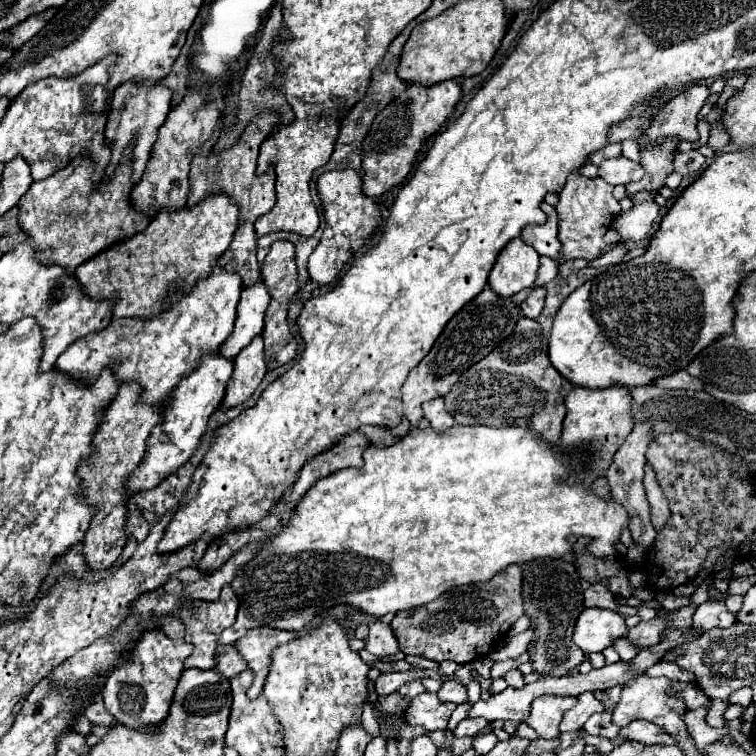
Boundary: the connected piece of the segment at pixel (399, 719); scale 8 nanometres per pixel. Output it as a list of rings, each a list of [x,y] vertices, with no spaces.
[[[390,693],[386,697],[378,697],[378,701],[372,705],[374,717],[384,723],[384,731],[380,733],[386,741],[398,737],[400,725],[406,725],[406,713],[408,713],[408,701],[402,701],[396,693]]]

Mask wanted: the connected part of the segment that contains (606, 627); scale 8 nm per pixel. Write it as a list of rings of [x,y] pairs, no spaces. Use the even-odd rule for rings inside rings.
[[[590,607],[584,609],[574,625],[572,641],[586,653],[604,651],[612,645],[614,637],[628,633],[624,617],[612,609]]]

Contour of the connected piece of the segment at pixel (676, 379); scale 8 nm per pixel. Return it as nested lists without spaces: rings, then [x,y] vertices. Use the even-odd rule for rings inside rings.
[[[678,371],[670,377],[662,377],[656,381],[656,385],[658,387],[670,387],[670,389],[692,389],[692,391],[704,389],[704,385],[698,379],[694,379],[692,375],[688,375],[686,371]]]

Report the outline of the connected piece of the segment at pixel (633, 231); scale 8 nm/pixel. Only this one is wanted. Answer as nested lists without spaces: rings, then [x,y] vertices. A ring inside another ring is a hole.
[[[634,205],[630,211],[622,213],[614,221],[614,229],[624,237],[632,241],[646,239],[646,235],[654,233],[654,219],[658,217],[658,207],[654,205]]]

